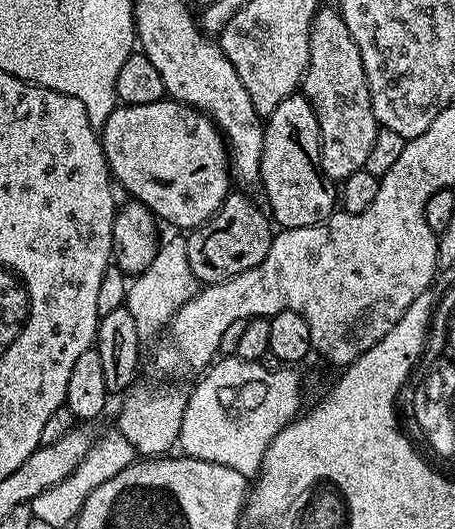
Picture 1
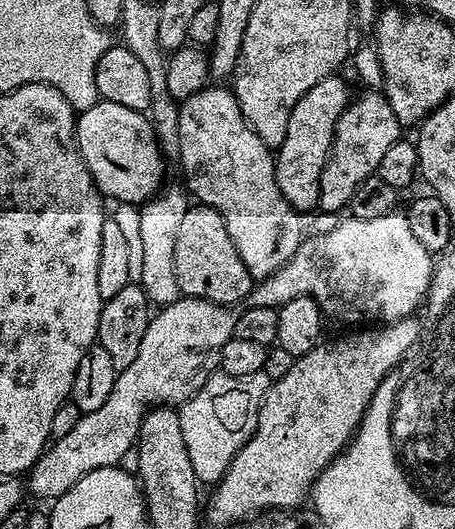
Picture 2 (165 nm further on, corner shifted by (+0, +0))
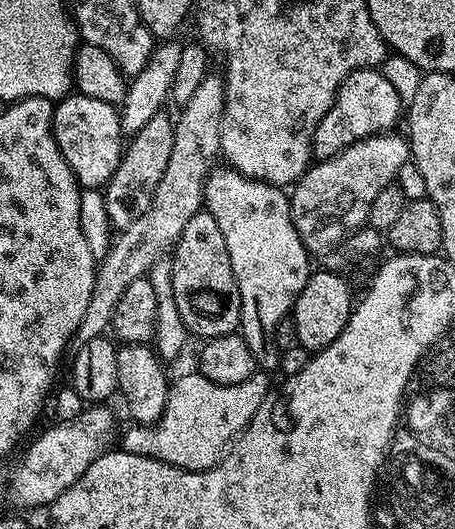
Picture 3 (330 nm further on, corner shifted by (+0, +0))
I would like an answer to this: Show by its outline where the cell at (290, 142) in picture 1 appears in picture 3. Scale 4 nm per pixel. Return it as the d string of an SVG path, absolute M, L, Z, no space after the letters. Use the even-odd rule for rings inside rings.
M379 67L354 70L342 82L330 110L322 114L322 122L318 122L312 139L312 155L317 161L329 160L362 138L393 131L399 120L401 123L402 105L390 78L386 78Z

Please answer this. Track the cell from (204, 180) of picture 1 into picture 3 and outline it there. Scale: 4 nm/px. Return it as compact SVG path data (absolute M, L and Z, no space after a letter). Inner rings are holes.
M69 94L53 107L52 129L58 150L62 150L62 158L66 158L77 182L84 188L103 189L114 170L118 170L120 156L126 147L117 105L98 102L98 98Z

